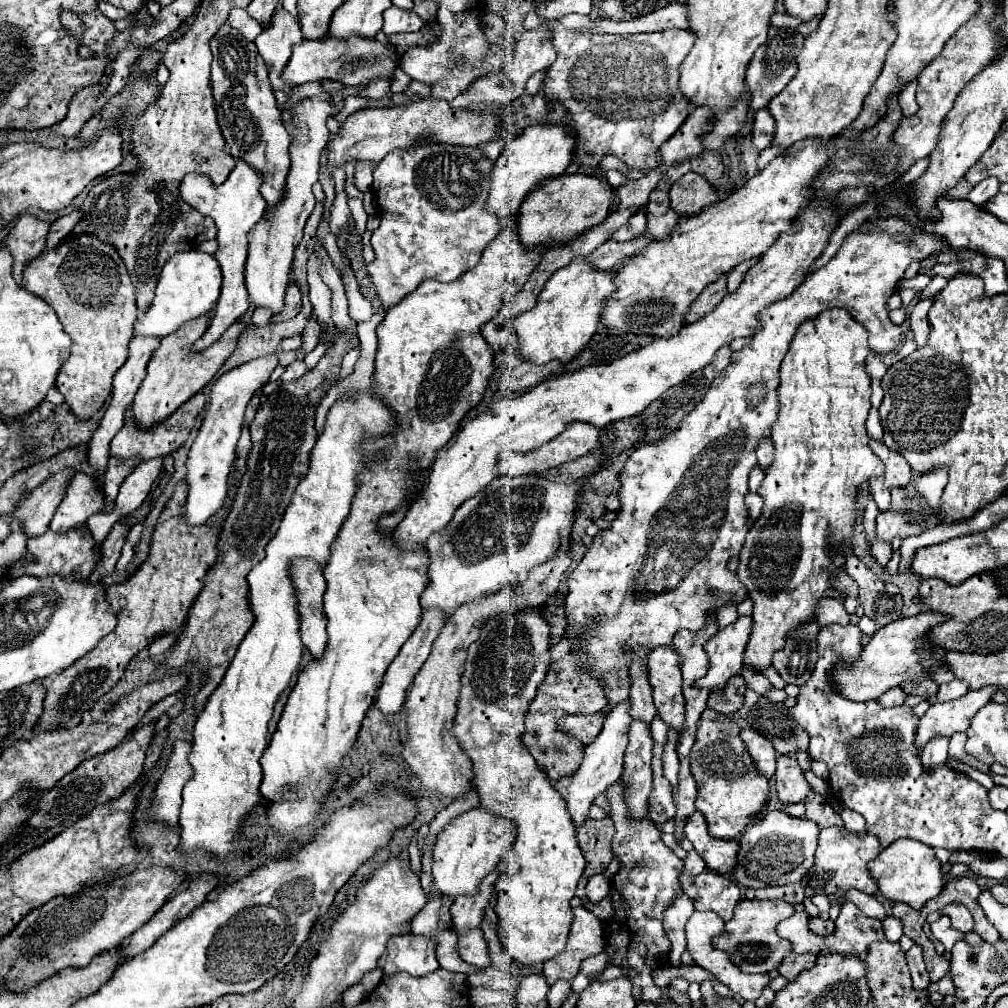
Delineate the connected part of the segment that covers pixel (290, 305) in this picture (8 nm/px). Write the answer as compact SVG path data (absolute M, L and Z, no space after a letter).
M290 283L286 291L288 291L286 293L286 313L282 313L282 317L272 317L274 323L292 319L292 317L296 317L296 313L300 313L300 307L302 307L302 291L298 289L296 283Z

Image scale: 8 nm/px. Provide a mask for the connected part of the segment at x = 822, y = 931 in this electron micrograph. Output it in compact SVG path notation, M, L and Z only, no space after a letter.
M814 917L814 919L810 919L810 929L814 931L814 933L818 933L818 935L832 935L834 933L834 921L830 921L830 919L820 919L820 917Z

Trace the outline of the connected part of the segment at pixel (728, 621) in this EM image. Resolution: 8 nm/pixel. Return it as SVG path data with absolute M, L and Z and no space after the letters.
M722 605L722 609L720 609L720 617L718 617L718 629L724 629L726 625L732 625L734 619L738 619L736 605Z

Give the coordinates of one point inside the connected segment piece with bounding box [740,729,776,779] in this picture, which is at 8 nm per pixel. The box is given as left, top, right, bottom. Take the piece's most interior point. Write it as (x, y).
(760, 750)

